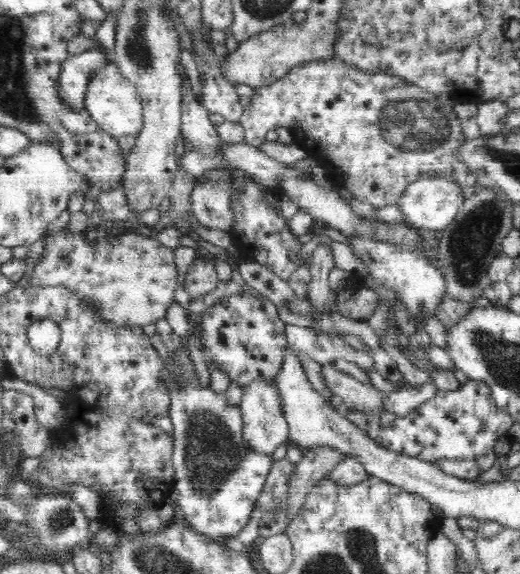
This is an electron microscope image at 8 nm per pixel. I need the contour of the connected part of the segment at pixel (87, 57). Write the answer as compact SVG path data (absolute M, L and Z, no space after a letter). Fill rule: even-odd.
M90 48L84 53L71 55L63 64L60 71L59 83L60 98L64 100L66 106L74 110L85 109L84 101L88 81L96 69L104 68L109 62L105 51Z

